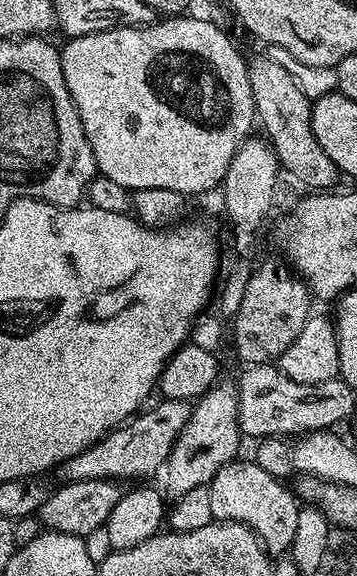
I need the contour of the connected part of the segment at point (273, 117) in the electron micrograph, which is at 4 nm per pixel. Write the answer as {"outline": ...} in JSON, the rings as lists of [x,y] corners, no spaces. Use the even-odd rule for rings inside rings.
{"outline":[[[263,55],[253,58],[247,64],[247,72],[249,73],[249,89],[253,89],[253,101],[255,102],[255,114],[257,116],[258,126],[263,126],[262,134],[269,140],[275,155],[279,158],[280,168],[284,172],[287,171],[299,183],[304,183],[307,189],[331,189],[338,179],[341,179],[341,173],[337,169],[337,165],[333,165],[333,161],[329,161],[329,157],[325,157],[325,149],[321,149],[321,145],[317,145],[317,137],[313,137],[313,125],[311,124],[311,104],[312,100],[305,97],[305,93],[297,85],[297,81],[293,81],[293,77],[284,67],[277,65],[277,61],[273,57],[267,59]]]}

